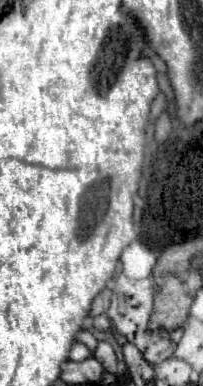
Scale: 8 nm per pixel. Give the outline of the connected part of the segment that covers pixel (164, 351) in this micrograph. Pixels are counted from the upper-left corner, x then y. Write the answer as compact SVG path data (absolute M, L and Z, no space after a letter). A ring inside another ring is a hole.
M161 338L153 344L147 346L147 350L143 352L143 358L151 364L151 366L157 366L159 362L163 362L165 358L169 358L175 350L175 344L169 340L169 338Z

